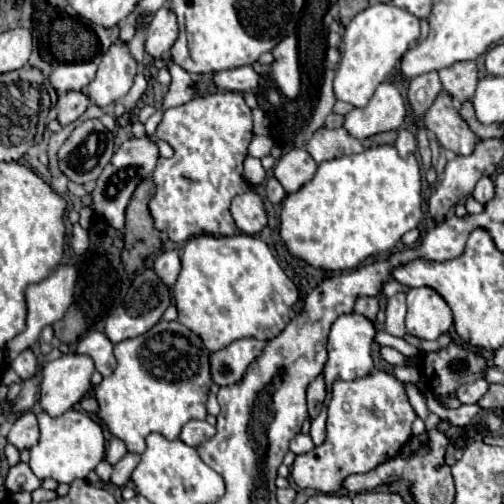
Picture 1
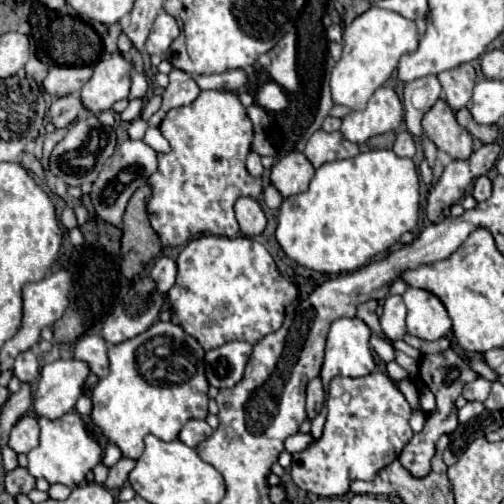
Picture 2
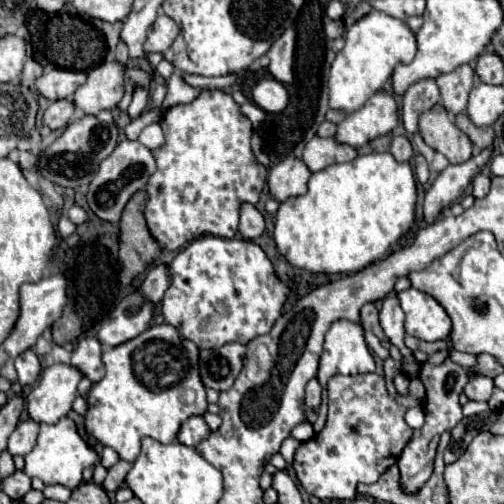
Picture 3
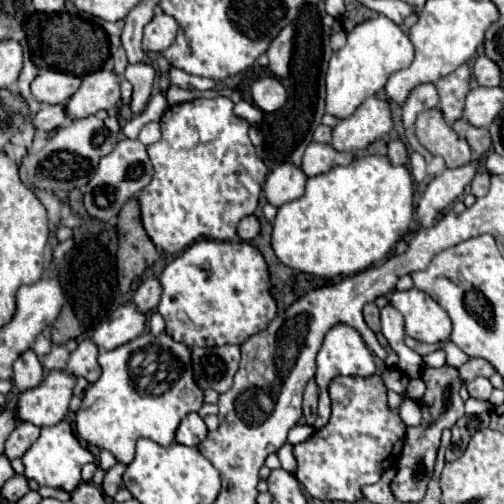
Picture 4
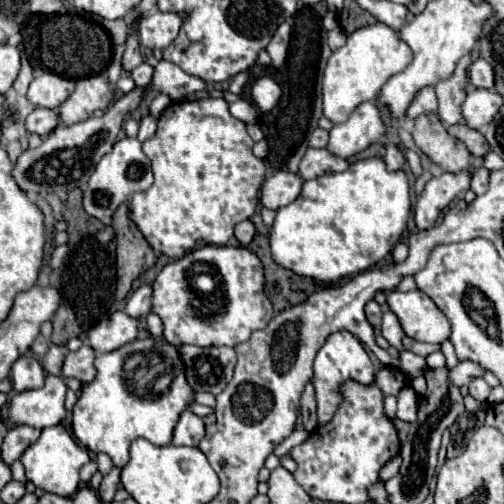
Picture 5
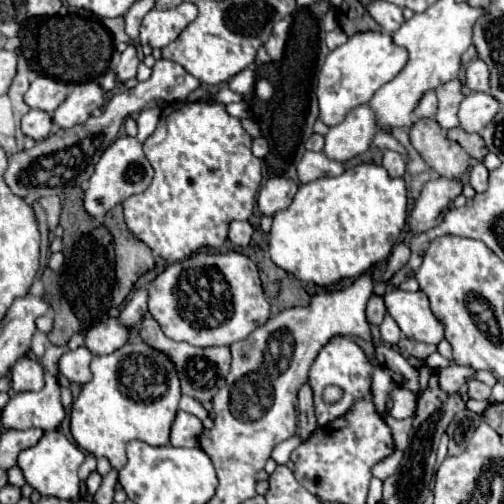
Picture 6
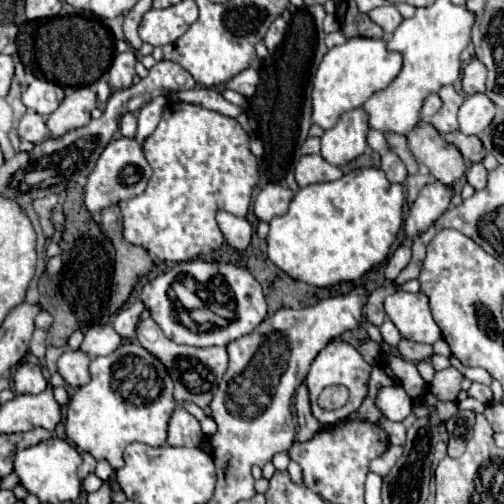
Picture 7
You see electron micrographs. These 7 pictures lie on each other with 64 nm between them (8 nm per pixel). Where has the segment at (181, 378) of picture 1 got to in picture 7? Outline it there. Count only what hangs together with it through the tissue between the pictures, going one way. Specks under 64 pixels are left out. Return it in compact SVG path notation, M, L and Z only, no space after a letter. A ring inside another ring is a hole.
M124 342L120 344L120 348L116 348L116 352L102 358L92 358L90 374L92 380L80 386L66 406L66 424L64 424L66 436L72 444L76 444L78 450L92 454L96 460L108 460L108 464L114 470L118 470L124 466L122 454L128 444L142 442L148 446L162 446L166 442L166 426L170 414L176 408L172 400L172 380L168 388L168 384L164 382L166 380L164 366L150 352L140 348L140 344L136 342Z

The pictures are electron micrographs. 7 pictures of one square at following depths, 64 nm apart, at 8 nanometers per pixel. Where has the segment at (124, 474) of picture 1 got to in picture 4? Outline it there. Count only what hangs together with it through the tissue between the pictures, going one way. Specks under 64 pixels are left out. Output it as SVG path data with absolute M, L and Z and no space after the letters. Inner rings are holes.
M116 464L116 466L112 466L112 468L106 472L104 482L102 482L102 492L104 492L104 496L114 498L114 494L118 492L118 488L120 488L120 484L122 484L122 474L124 474L124 470L126 470L124 464Z

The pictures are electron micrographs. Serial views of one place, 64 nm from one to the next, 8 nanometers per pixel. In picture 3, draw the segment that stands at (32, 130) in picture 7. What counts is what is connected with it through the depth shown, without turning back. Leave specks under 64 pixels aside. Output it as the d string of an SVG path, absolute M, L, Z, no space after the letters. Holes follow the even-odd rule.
M56 100L46 108L46 112L42 116L42 124L48 126L50 130L58 130L58 128L64 128L70 122L72 116L74 116L72 102Z

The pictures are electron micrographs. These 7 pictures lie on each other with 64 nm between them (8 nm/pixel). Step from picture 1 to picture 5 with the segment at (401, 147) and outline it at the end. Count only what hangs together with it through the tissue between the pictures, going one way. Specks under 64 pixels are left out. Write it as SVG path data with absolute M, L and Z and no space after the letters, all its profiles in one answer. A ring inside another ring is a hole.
M388 144L388 146L386 146L384 162L386 162L388 170L392 170L392 172L394 172L394 170L402 170L402 168L404 168L404 164L406 164L406 160L404 160L402 152L400 152L394 144Z

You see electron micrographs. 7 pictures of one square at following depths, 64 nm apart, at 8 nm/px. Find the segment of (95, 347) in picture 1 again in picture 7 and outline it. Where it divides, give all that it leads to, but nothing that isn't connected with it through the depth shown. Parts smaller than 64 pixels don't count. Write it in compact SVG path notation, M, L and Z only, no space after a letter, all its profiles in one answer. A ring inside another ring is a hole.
M68 350L58 360L58 374L64 378L64 382L72 388L80 388L88 384L90 372L88 372L90 358L80 350Z

